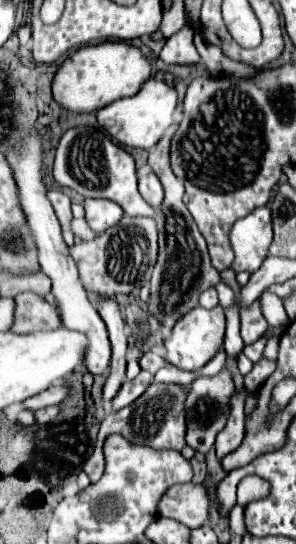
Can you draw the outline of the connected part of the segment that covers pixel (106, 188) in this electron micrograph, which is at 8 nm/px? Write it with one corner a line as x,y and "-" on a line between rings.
72,128
64,132
54,160
54,180
60,186
72,188
84,198
106,198
118,202
118,206
128,216
154,216
154,208
144,202
138,192
138,178
134,168
134,158
100,130
92,128

